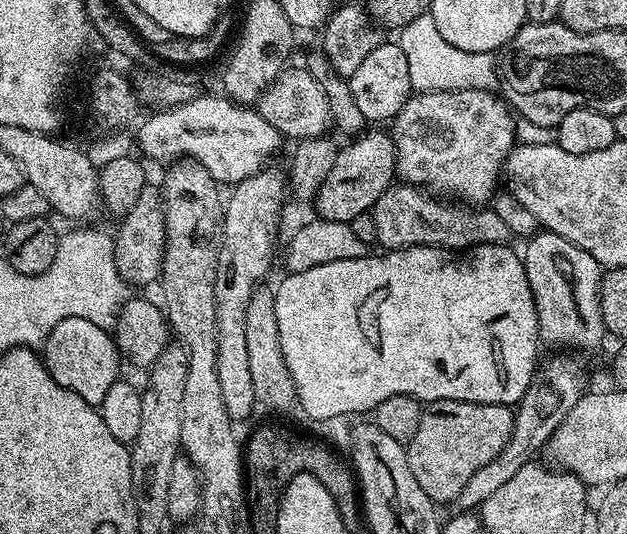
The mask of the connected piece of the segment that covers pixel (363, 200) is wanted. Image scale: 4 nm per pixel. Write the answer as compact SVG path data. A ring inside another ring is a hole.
M384 129L365 130L351 141L345 143L348 144L345 147L341 146L337 150L334 169L330 169L326 181L322 181L314 200L314 206L316 206L317 211L315 214L319 218L349 224L354 221L354 217L357 217L358 214L371 212L373 205L378 201L378 197L382 197L382 193L386 193L386 189L393 186L394 180L397 178L396 150L394 149L391 134Z

